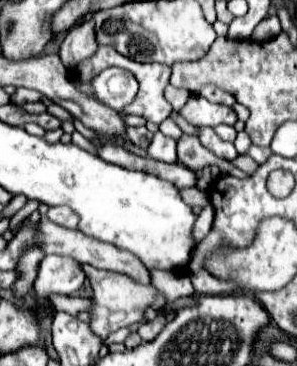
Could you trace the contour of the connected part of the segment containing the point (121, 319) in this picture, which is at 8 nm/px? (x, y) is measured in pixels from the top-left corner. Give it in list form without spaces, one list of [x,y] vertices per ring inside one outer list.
[[[84,266],[86,278],[92,284],[92,304],[88,308],[90,314],[90,328],[92,332],[104,342],[108,334],[116,332],[118,328],[132,326],[138,322],[144,322],[144,312],[150,308],[158,296],[158,288],[152,284],[140,284],[134,282],[132,278],[116,272],[106,272],[106,270],[96,270],[92,266]]]

